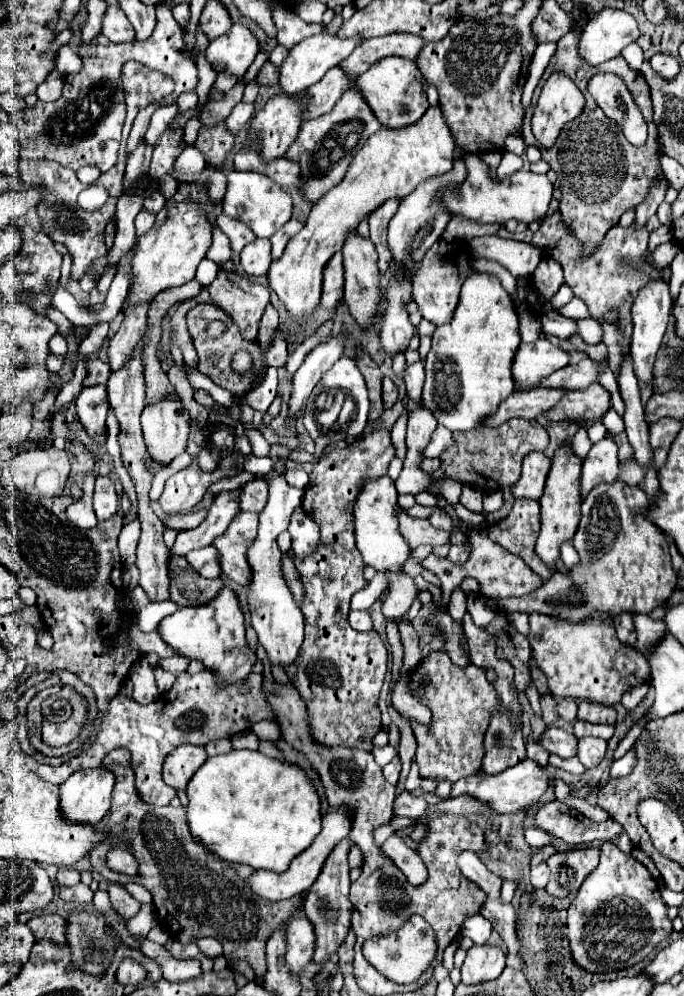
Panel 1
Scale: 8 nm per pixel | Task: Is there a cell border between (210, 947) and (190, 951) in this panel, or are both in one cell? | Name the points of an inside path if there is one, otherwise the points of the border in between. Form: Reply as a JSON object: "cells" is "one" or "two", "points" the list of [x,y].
{"cells":"two","points":[[193,943],[197,944],[197,947],[199,947],[203,955],[206,955],[209,959],[213,960]]}

